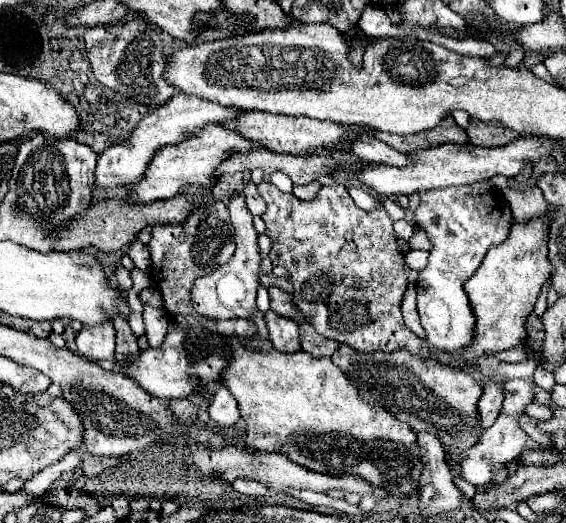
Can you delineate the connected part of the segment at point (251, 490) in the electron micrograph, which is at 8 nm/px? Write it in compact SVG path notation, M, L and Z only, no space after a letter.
M235 480L233 486L235 486L235 490L239 494L251 496L251 498L257 498L257 500L261 500L261 498L265 498L269 494L269 488L265 484L253 482L253 480Z

